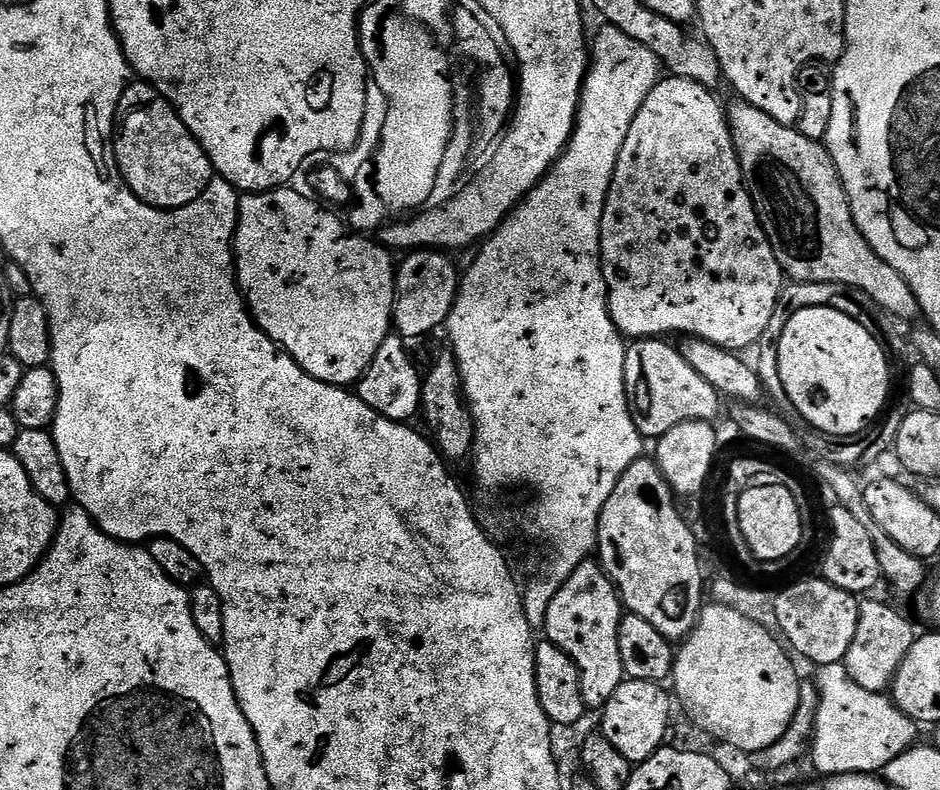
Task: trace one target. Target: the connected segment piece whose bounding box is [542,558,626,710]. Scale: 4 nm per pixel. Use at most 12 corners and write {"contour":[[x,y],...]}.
{"contour":[[595,559],[554,594],[543,635],[589,709],[625,680],[622,601]]}

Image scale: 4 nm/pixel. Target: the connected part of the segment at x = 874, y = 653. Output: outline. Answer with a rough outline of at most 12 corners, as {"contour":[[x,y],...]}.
{"contour":[[860,600],[842,661],[862,690],[884,692],[916,640],[896,608]]}

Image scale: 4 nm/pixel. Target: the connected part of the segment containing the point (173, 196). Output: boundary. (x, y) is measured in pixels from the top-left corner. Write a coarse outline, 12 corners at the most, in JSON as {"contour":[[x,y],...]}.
{"contour":[[132,82],[110,143],[128,188],[181,208],[214,169],[176,108]]}

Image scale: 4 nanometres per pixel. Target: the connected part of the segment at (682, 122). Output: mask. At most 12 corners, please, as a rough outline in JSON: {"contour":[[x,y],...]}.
{"contour":[[665,75],[602,214],[629,341],[744,350],[786,277],[713,89]]}

